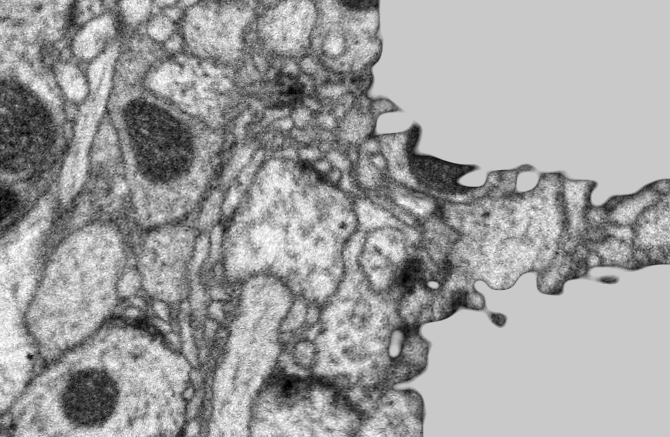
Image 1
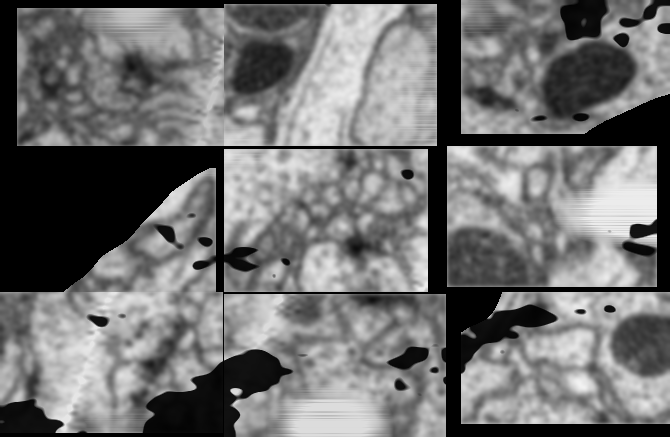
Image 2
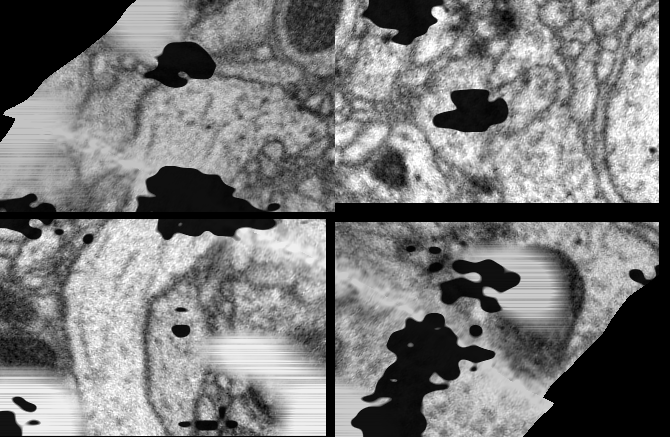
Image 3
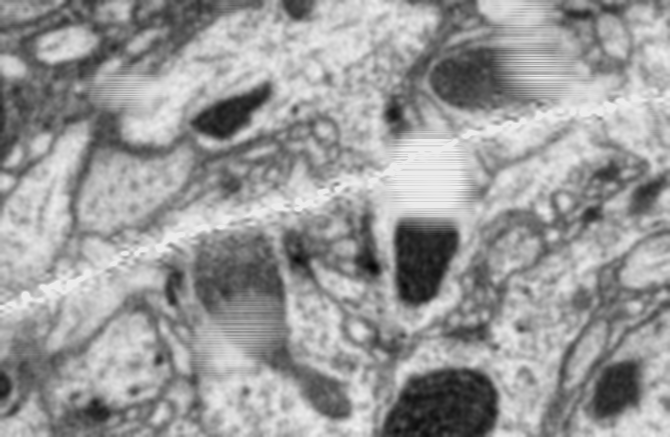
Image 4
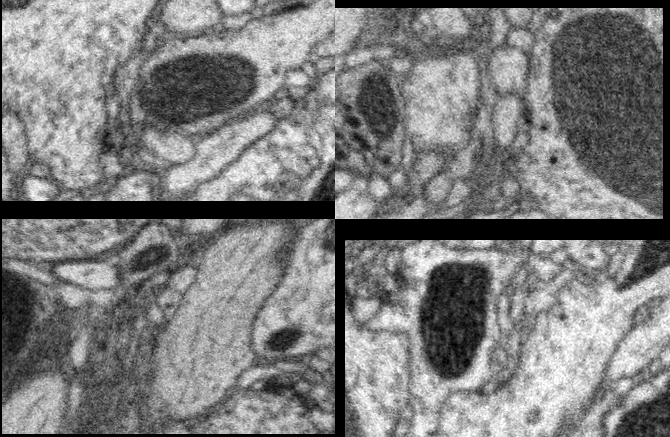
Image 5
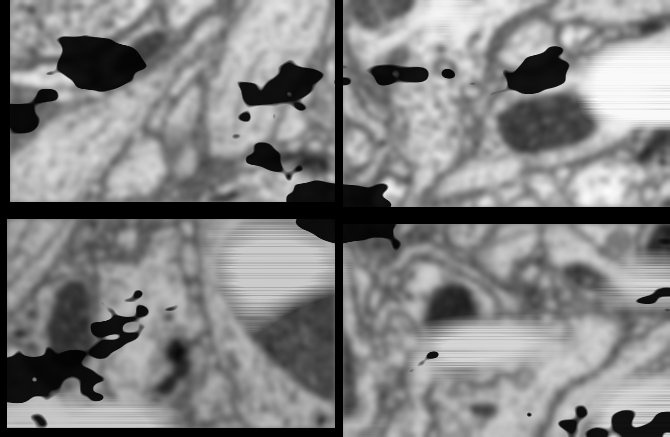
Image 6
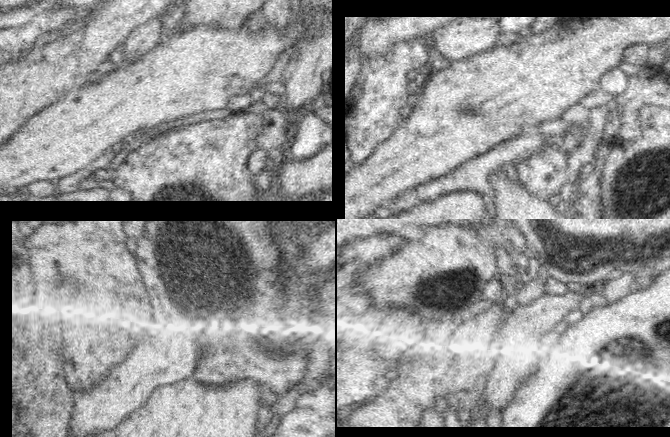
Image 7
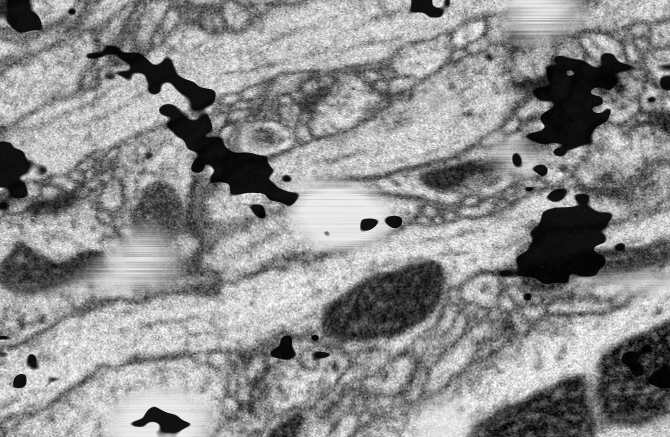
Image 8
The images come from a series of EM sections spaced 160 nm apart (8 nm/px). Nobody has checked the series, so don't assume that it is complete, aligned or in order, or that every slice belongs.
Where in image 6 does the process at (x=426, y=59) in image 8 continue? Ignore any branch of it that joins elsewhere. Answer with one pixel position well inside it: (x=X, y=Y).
(x=530, y=46)

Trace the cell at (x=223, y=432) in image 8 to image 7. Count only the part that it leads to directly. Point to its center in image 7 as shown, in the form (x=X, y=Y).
(x=351, y=377)

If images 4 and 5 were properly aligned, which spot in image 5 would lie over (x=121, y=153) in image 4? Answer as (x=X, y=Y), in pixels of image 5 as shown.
(x=178, y=368)

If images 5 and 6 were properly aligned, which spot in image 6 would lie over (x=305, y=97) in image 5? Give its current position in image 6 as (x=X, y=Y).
(x=662, y=132)

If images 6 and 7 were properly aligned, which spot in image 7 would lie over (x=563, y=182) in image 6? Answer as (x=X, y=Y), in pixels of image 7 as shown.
(x=504, y=159)

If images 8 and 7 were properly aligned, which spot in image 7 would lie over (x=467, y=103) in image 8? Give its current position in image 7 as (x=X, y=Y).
(x=506, y=91)

